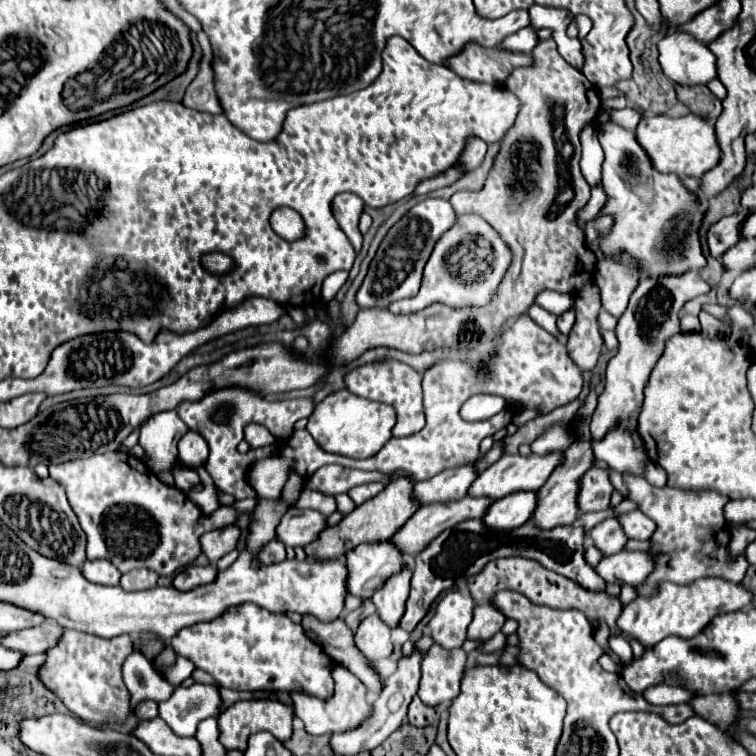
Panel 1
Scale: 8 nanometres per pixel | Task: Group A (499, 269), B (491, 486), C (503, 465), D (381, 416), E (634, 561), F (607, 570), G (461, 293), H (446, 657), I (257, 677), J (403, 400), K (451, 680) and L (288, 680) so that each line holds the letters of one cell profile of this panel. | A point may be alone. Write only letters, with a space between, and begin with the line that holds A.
A G
B C
D
E F
H K
I L
J

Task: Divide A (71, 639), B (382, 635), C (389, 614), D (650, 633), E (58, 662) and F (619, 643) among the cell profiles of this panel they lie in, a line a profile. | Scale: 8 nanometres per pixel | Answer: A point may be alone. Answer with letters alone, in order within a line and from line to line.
A E
B
C
D
F

